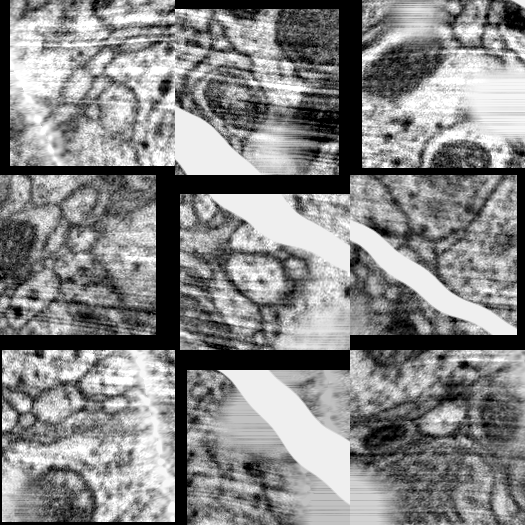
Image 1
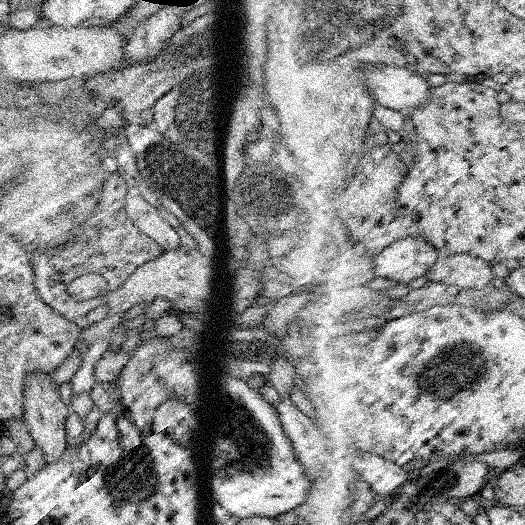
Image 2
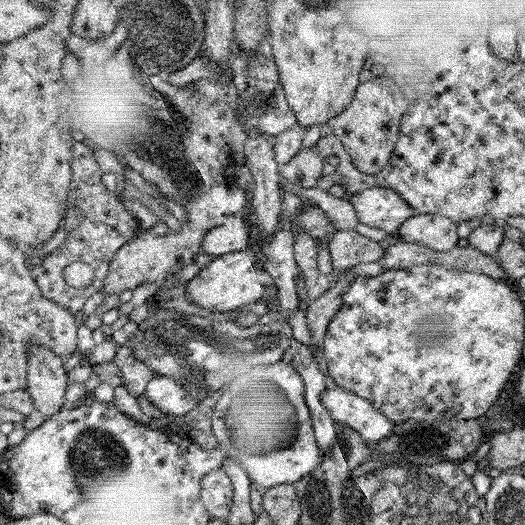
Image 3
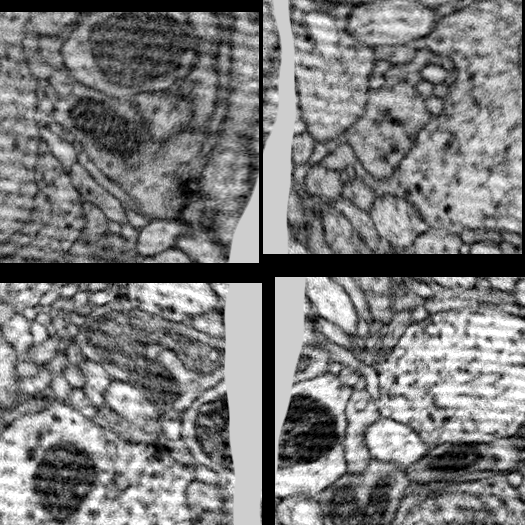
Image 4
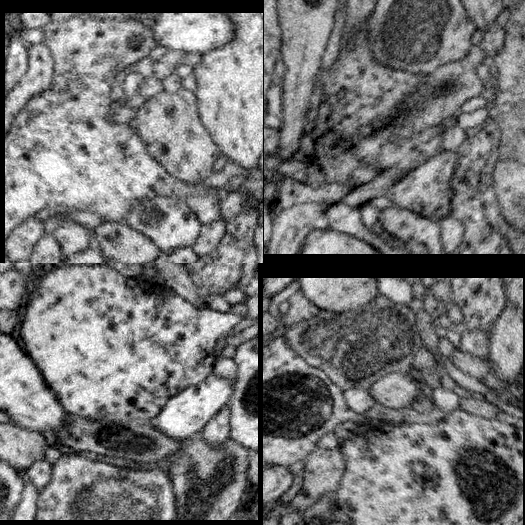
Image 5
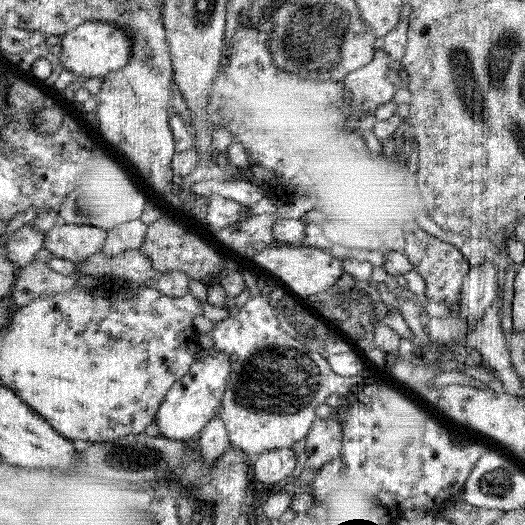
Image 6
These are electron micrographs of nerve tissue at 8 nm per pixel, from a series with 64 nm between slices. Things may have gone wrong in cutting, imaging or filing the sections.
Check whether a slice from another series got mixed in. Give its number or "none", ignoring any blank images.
none

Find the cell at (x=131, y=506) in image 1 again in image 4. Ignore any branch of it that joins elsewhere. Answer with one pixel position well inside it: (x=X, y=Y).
(x=461, y=376)

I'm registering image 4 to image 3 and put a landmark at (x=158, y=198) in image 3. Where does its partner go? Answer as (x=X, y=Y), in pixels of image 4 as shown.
(x=106, y=193)

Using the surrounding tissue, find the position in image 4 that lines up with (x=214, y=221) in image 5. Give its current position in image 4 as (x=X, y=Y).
(x=357, y=206)

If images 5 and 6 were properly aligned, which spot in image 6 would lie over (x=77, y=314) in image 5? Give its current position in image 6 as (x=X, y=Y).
(x=47, y=339)

